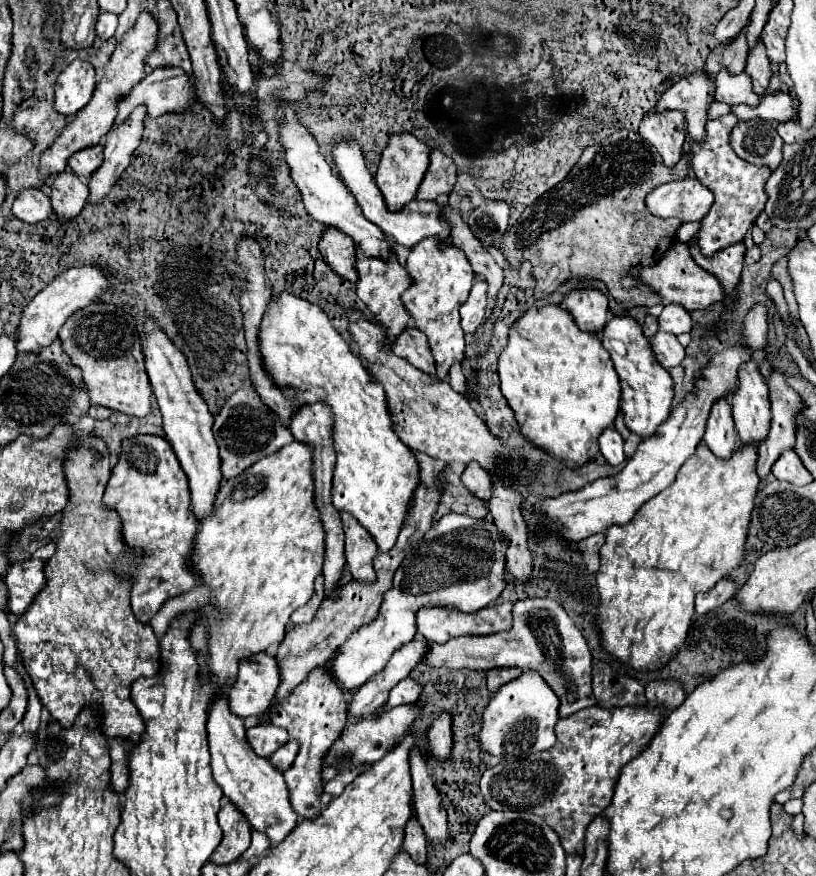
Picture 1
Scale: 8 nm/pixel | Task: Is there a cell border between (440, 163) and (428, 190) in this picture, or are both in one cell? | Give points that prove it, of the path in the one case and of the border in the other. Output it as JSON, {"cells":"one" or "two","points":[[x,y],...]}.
{"cells":"one","points":[[432,176]]}

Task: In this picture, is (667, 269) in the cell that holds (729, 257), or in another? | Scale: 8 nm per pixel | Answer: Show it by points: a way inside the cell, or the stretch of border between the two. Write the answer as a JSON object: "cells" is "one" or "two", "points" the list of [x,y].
{"cells":"two","points":[[688,244],[691,257],[705,271],[710,271],[713,275],[716,275],[721,280],[721,283],[724,284],[725,291],[727,292],[724,304]]}

